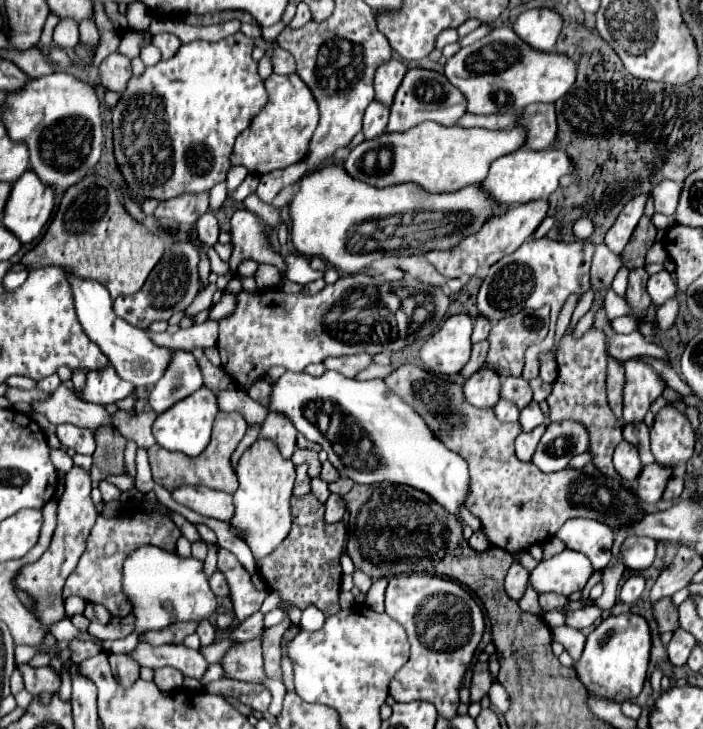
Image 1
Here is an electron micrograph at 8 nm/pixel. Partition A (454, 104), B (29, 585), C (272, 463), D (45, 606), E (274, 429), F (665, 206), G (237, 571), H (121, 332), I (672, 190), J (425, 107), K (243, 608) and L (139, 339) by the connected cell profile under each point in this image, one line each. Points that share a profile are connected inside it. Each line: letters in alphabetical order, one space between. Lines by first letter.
A J
B D
C
E
F I
G K
H L

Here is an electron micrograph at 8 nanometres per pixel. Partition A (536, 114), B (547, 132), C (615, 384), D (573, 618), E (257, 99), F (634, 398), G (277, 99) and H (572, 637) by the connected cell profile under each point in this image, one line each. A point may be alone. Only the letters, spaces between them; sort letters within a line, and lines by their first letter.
A B
C
D
E
F
G
H

